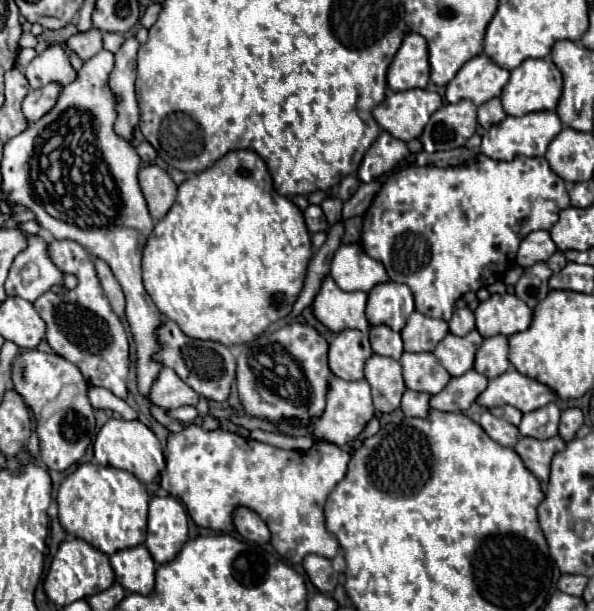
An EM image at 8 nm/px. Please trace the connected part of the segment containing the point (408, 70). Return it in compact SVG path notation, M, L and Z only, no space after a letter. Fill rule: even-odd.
M408 33L388 67L388 85L392 91L426 87L430 79L428 43L422 35Z

